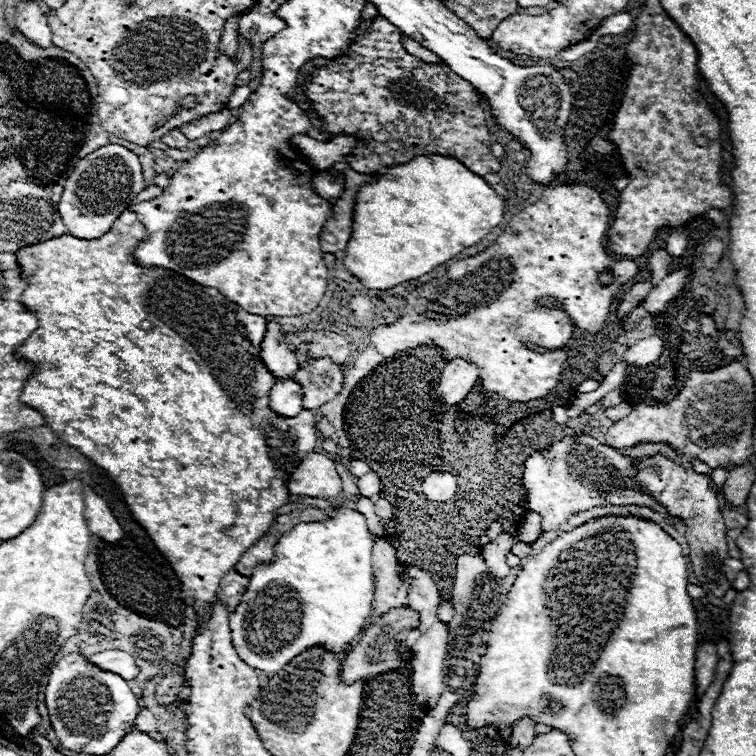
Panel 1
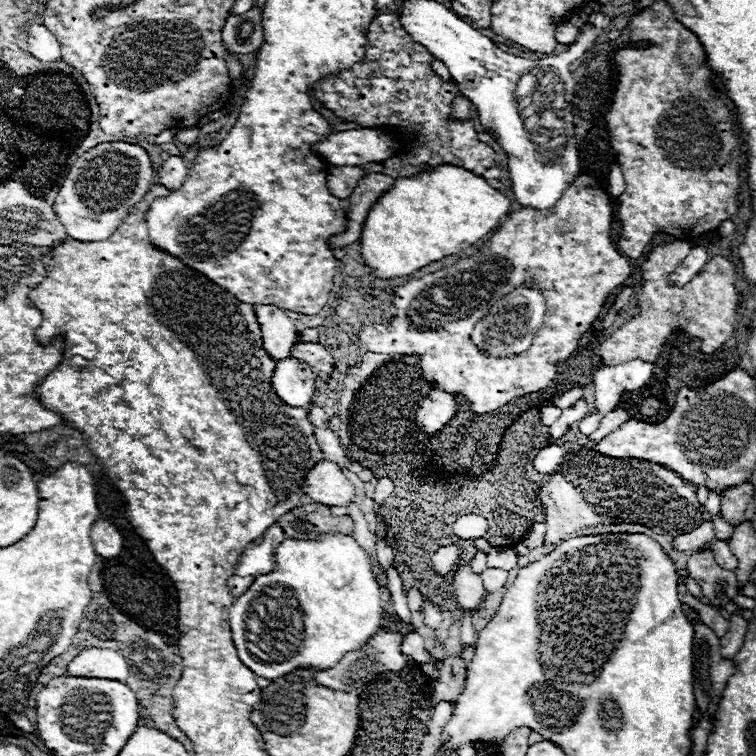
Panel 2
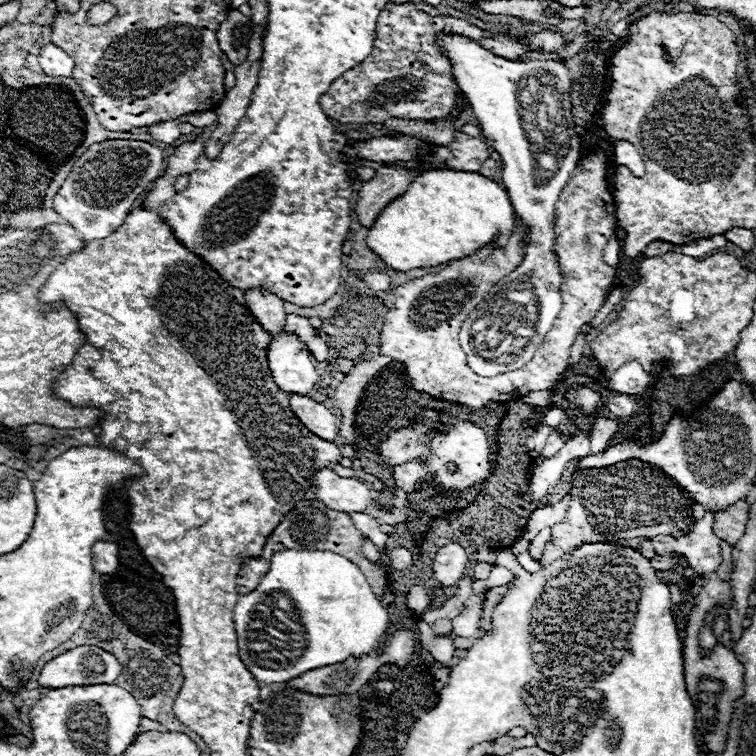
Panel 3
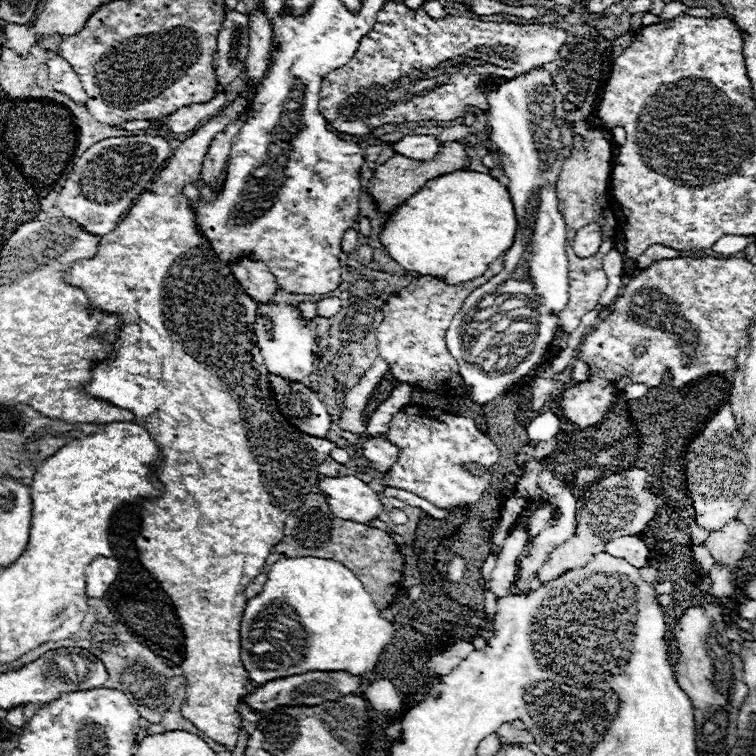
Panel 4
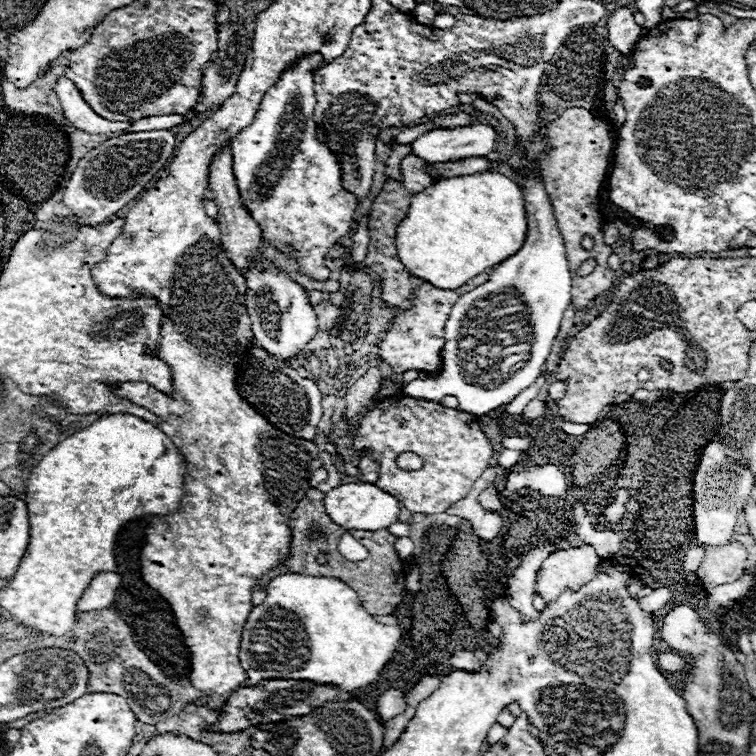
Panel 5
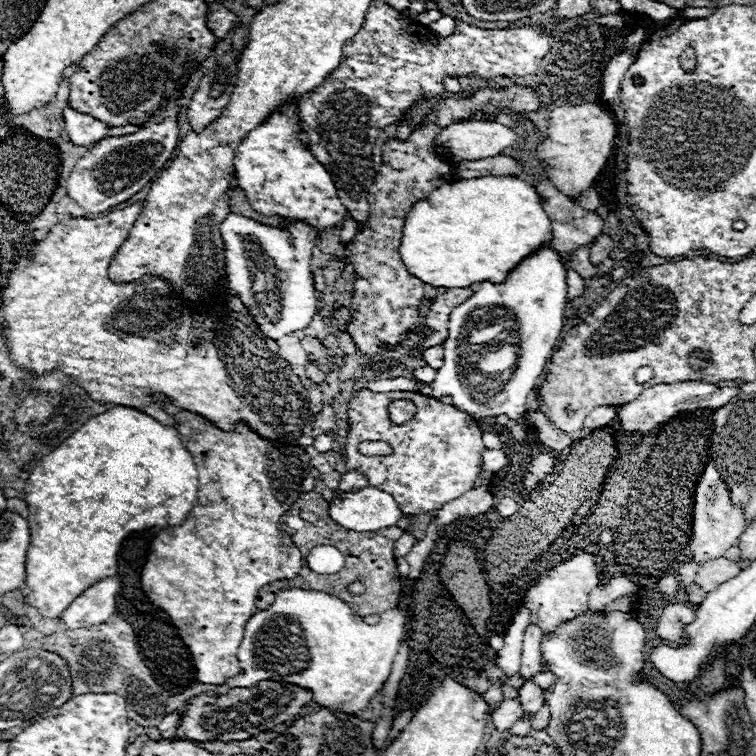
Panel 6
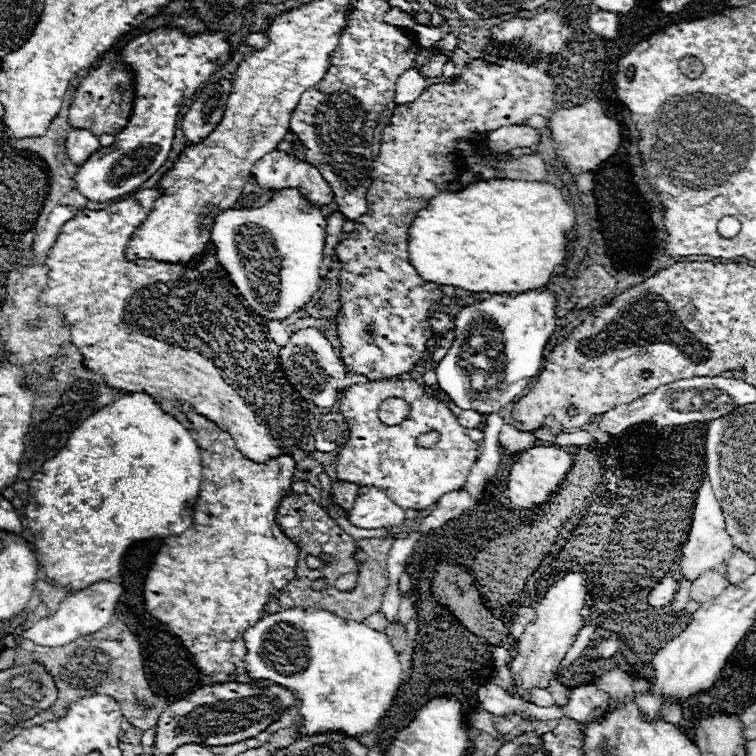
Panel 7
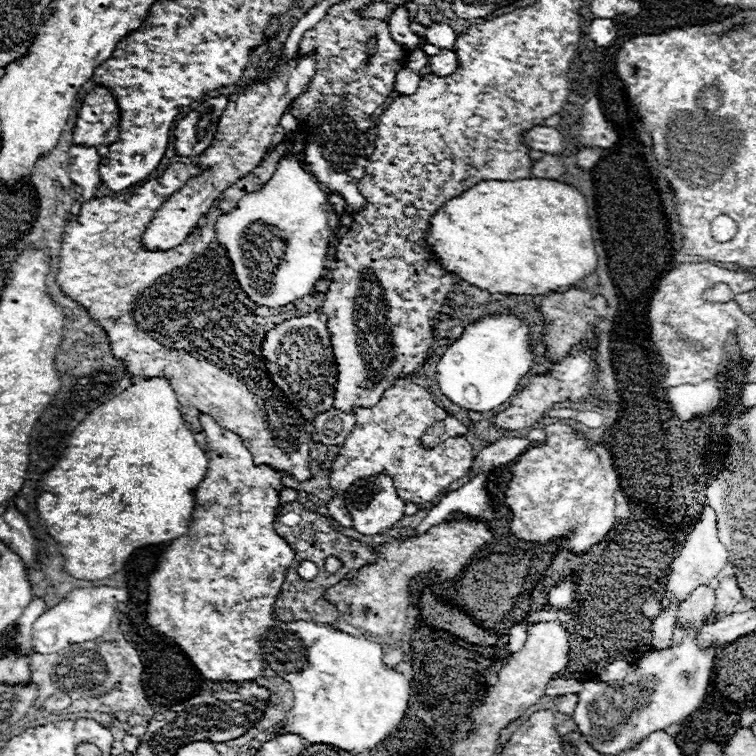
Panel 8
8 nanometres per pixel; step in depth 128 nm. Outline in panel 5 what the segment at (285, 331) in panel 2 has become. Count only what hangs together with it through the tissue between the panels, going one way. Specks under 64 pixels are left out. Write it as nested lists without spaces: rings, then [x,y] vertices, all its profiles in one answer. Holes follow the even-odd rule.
[[[230,148],[222,150],[212,160],[212,166],[210,166],[210,192],[212,192],[214,202],[218,206],[218,218],[216,220],[220,224],[224,252],[228,254],[228,258],[232,260],[232,264],[238,270],[242,270],[242,268],[246,268],[246,256],[250,256],[254,250],[262,248],[262,240],[260,240],[260,228],[258,228],[258,224],[246,212],[244,202],[240,198],[238,186],[236,186],[236,178],[234,178],[234,170],[232,170],[232,152],[230,152]]]

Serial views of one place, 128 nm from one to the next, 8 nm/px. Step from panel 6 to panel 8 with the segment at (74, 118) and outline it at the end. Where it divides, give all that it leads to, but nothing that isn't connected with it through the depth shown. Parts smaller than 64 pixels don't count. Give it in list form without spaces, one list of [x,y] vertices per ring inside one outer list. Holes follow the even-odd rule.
[[[72,146],[68,150],[68,158],[70,158],[70,178],[74,184],[80,184],[84,188],[82,192],[82,202],[94,196],[96,184],[100,182],[98,178],[98,164],[100,164],[100,156],[96,152],[96,148],[86,148],[86,146]]]

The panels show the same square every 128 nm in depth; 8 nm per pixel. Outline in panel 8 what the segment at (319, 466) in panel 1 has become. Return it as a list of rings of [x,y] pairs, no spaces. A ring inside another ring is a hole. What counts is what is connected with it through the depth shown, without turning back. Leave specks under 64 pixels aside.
[[[370,476],[372,480],[358,480],[348,488],[346,494],[346,508],[352,516],[352,528],[364,536],[368,534],[382,534],[388,528],[392,528],[398,520],[404,516],[404,500],[396,494],[396,488],[392,484],[390,476]]]

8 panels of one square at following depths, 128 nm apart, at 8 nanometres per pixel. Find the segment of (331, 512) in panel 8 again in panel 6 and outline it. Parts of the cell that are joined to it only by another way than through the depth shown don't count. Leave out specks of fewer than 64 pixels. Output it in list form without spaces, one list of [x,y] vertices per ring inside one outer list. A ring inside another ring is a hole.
[[[346,472],[340,478],[340,492],[358,492],[360,488],[368,486],[366,478],[358,472]]]

